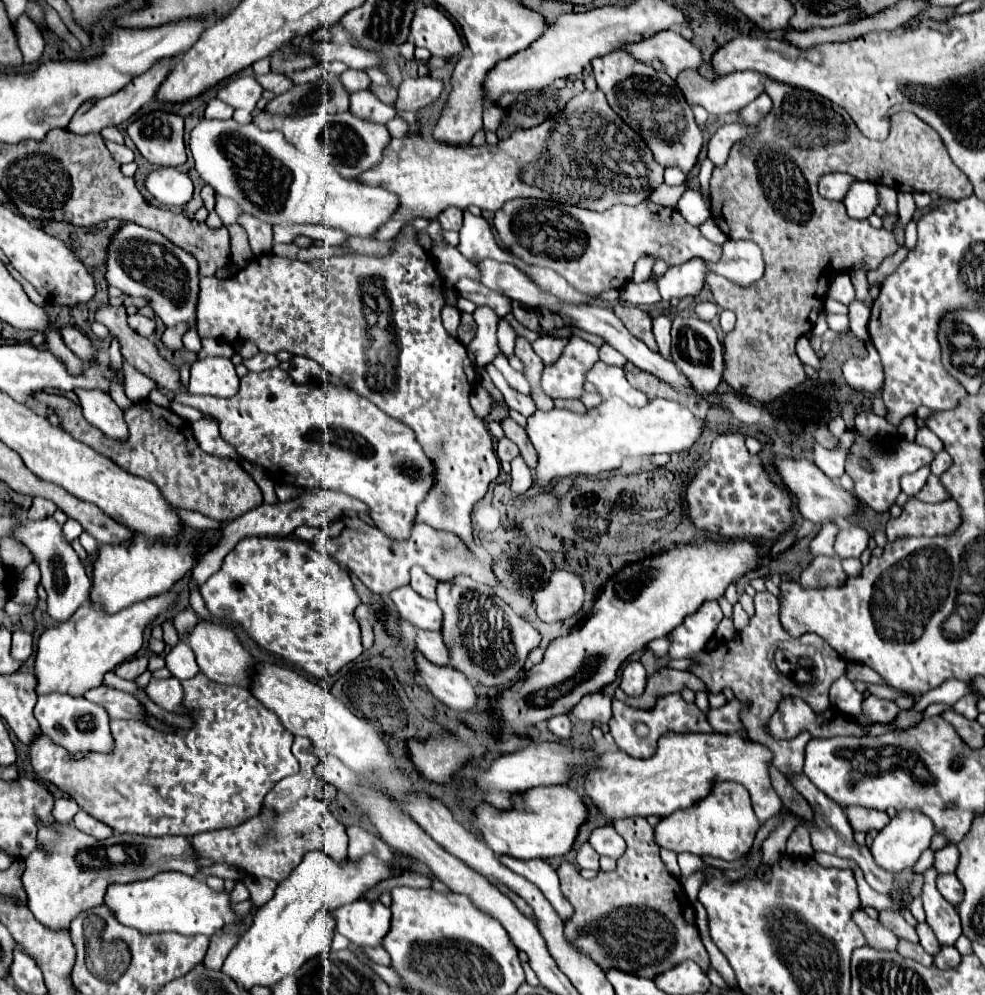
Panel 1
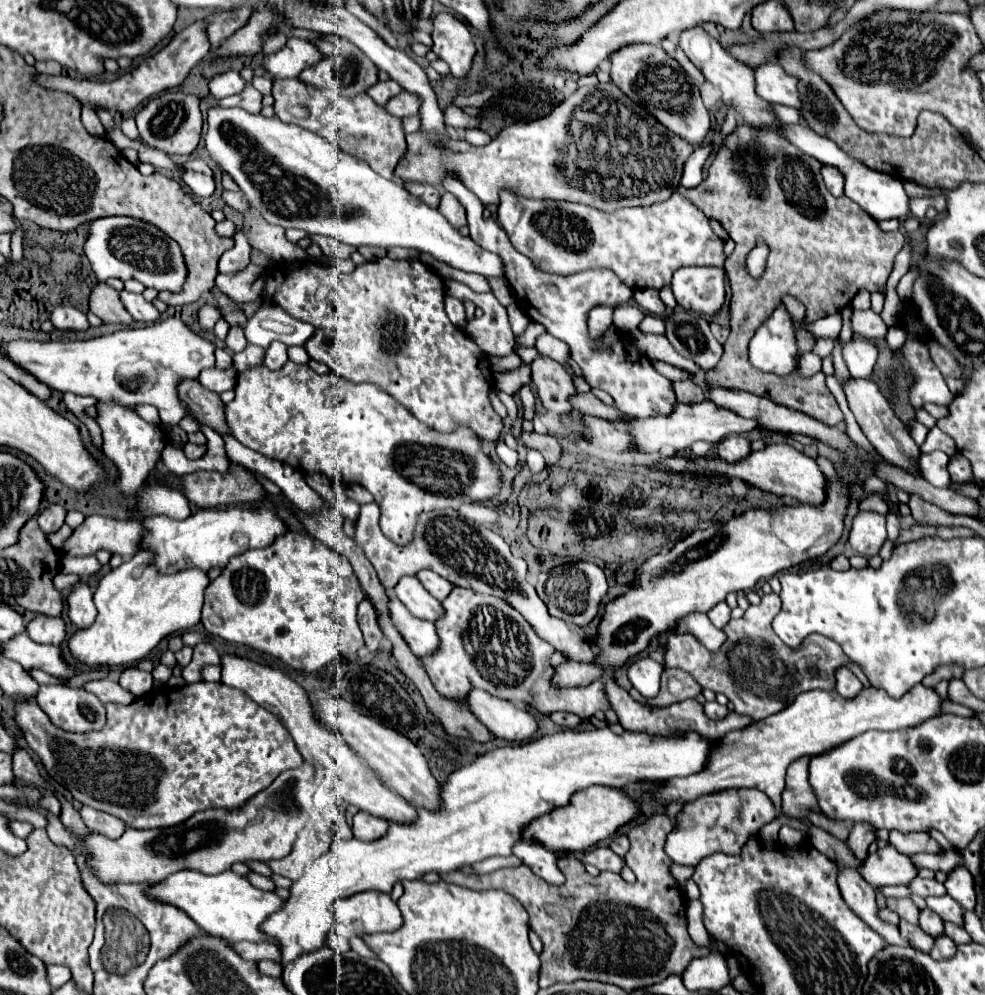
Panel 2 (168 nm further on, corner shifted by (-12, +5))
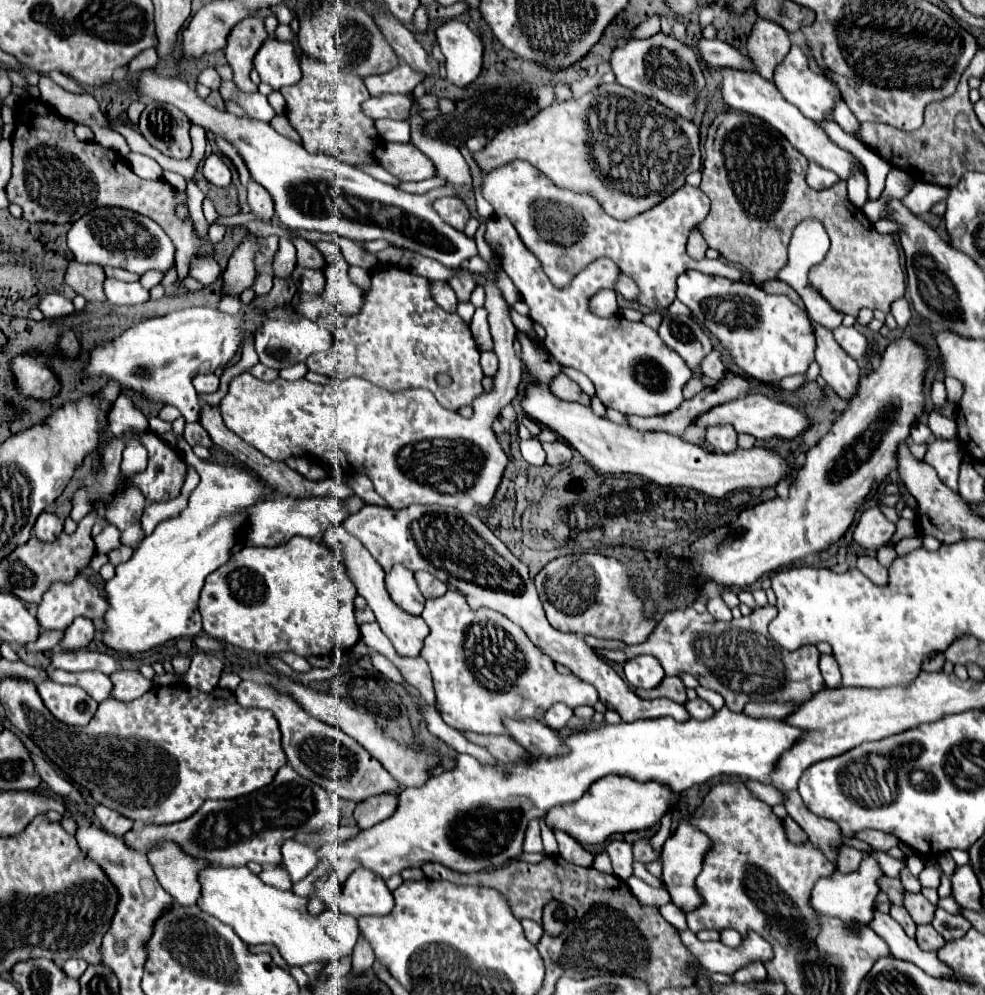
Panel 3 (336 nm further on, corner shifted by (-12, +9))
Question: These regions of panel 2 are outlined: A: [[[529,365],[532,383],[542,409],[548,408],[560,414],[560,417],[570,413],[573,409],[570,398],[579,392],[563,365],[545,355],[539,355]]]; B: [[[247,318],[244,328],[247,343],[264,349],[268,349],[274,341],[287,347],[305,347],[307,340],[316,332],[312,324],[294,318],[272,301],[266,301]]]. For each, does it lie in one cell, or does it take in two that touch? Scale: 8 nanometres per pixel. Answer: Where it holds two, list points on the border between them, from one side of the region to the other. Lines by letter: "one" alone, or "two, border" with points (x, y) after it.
A: one
B: one

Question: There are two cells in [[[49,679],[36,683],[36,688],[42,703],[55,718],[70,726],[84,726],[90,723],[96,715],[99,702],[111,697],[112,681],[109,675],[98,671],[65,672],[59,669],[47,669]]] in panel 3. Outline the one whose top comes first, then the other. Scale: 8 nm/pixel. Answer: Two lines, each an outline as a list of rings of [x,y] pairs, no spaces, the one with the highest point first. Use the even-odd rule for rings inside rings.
[[[47,669],[49,679],[59,684],[78,686],[83,688],[96,702],[102,702],[111,697],[112,681],[109,675],[98,671],[65,672],[59,669]]]
[[[50,679],[36,683],[36,688],[44,706],[66,725],[86,727],[96,715],[99,702],[83,688],[59,684]]]

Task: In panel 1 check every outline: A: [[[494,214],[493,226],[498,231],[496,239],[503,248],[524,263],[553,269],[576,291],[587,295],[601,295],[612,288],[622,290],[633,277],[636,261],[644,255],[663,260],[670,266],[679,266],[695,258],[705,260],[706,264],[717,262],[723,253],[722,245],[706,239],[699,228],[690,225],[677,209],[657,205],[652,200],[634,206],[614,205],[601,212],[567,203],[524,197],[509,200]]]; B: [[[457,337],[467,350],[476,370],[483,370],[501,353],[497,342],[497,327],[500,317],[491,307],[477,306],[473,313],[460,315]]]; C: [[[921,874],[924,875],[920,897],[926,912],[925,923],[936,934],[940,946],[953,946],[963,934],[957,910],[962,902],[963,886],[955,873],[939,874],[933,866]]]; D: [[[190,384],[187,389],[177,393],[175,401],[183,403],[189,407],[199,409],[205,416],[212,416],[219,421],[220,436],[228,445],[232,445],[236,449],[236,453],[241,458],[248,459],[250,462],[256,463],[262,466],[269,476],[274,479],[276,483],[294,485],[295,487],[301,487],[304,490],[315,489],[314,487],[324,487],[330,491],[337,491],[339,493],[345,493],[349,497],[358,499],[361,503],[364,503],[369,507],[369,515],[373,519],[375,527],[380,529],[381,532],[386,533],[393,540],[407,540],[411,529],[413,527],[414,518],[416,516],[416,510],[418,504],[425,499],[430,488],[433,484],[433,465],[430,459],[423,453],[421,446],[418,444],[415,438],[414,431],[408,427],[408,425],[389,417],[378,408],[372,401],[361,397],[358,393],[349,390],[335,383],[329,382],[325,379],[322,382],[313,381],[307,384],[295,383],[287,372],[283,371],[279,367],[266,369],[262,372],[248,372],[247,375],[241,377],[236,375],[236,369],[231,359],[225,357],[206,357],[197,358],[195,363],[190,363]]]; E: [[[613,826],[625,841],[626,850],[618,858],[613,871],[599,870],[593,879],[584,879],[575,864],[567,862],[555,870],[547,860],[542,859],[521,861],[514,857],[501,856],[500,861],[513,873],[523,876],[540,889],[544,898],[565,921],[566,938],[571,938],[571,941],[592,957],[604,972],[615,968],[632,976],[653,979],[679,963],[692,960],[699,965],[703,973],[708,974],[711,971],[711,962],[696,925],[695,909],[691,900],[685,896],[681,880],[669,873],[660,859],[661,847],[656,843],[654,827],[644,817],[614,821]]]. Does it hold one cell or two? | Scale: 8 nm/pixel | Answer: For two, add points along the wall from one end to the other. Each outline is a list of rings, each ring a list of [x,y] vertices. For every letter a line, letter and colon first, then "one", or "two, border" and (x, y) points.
A: one
B: two, border (473, 313), (476, 325), (475, 335), (465, 346)
C: two, border (938, 873), (935, 881), (937, 890), (946, 900), (956, 906)
D: two, border (240, 379), (238, 390), (227, 398), (209, 394), (192, 394), (184, 390)
E: two, border (557, 870), (560, 890), (573, 909), (572, 915), (565, 922)

